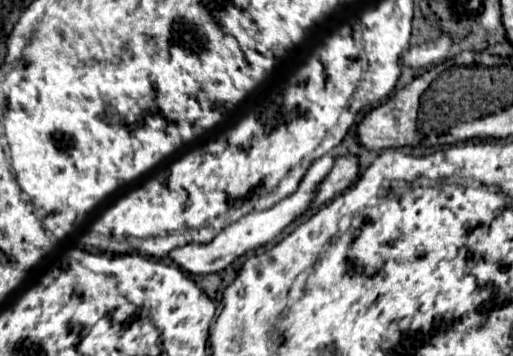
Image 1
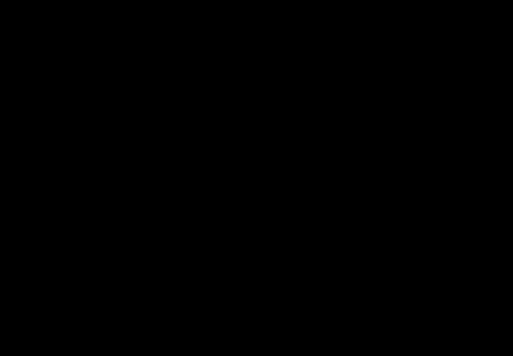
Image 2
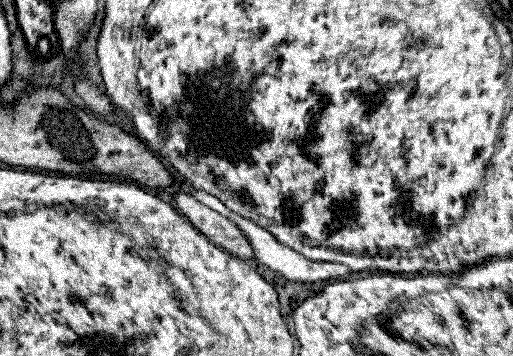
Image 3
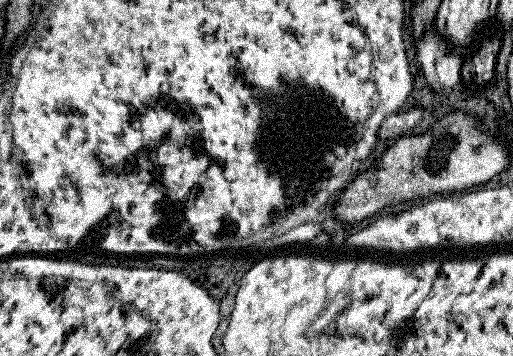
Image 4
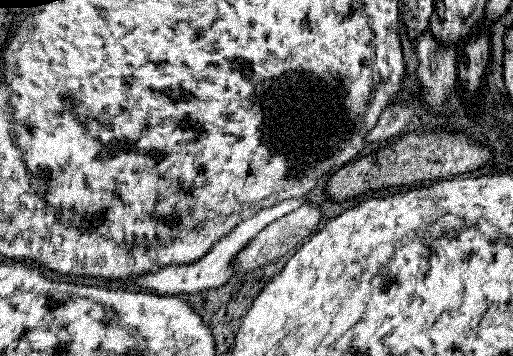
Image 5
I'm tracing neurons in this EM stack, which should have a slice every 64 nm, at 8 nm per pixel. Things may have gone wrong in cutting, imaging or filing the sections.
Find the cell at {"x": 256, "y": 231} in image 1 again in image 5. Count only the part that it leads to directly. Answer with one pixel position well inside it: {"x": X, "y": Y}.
{"x": 218, "y": 265}

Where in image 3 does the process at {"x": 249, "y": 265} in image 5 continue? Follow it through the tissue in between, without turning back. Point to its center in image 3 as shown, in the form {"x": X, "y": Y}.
{"x": 226, "y": 235}

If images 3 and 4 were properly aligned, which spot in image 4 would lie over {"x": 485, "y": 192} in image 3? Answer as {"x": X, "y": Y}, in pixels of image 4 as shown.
{"x": 24, "y": 213}

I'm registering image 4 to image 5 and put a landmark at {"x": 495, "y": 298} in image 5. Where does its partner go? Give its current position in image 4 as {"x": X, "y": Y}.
{"x": 498, "y": 275}

